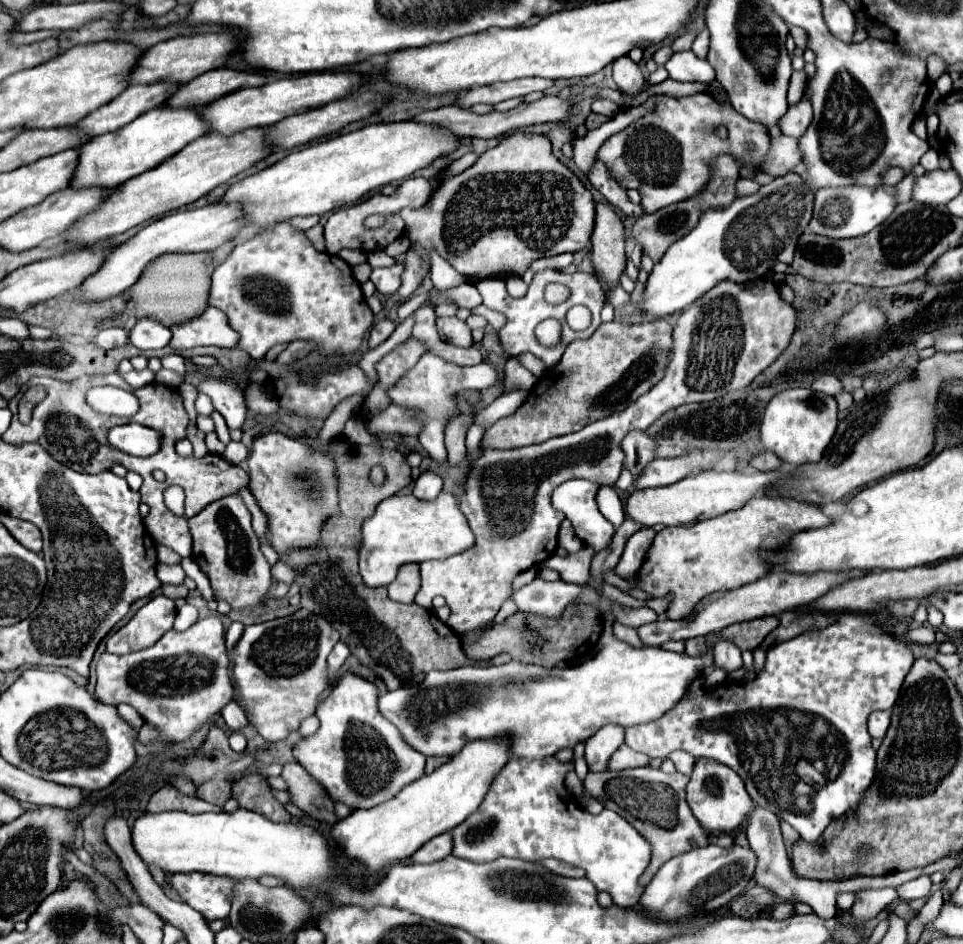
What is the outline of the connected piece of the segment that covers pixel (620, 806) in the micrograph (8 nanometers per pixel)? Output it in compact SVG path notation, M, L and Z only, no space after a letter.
M649 766L621 770L621 772L605 770L599 774L589 772L583 784L595 800L599 800L607 810L613 810L621 818L625 818L651 844L651 850L653 850L651 862L645 868L643 876L639 878L639 886L647 886L655 876L655 872L661 868L661 864L677 854L683 854L683 852L689 852L691 848L707 846L707 844L717 844L717 846L733 844L731 834L707 834L707 830L699 826L697 818L693 818L685 802L685 794L683 794L685 774L681 772L665 774Z

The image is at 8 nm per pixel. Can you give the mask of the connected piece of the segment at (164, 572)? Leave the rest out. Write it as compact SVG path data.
M159 564L157 566L157 576L161 580L161 584L183 584L185 580L185 570L181 568L181 564Z

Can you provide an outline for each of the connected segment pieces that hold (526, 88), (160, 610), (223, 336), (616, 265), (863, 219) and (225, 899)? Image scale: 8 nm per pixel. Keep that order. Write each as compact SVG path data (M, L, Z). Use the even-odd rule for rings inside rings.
M521 78L513 82L497 82L493 86L479 86L467 90L465 94L457 96L455 106L463 106L465 110L469 110L475 104L497 104L509 98L525 96L535 90L545 90L549 86L553 86L553 80L545 80L545 78Z
M155 596L137 614L107 640L107 652L127 654L153 646L167 630L173 628L175 600Z
M207 306L197 318L191 322L181 322L169 328L173 338L169 346L173 350L189 350L195 346L219 346L219 348L235 348L239 342L239 334L231 330L221 310Z
M597 202L591 246L595 276L607 292L609 286L617 284L619 274L625 270L625 230L621 216L605 202Z
M841 186L841 188L821 188L815 192L815 210L809 222L813 234L829 236L829 238L855 238L871 232L875 226L885 222L889 214L895 210L897 198L893 188L879 186Z
M173 874L171 884L177 888L181 898L195 908L207 922L227 918L231 882L229 878L211 874Z

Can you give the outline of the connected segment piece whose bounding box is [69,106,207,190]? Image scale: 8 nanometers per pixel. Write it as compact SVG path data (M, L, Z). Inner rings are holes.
M153 108L117 132L95 136L89 146L81 146L77 178L73 178L73 186L69 188L81 190L81 186L119 186L125 180L159 166L165 158L177 154L183 146L201 138L205 132L207 126L199 118L199 108Z

